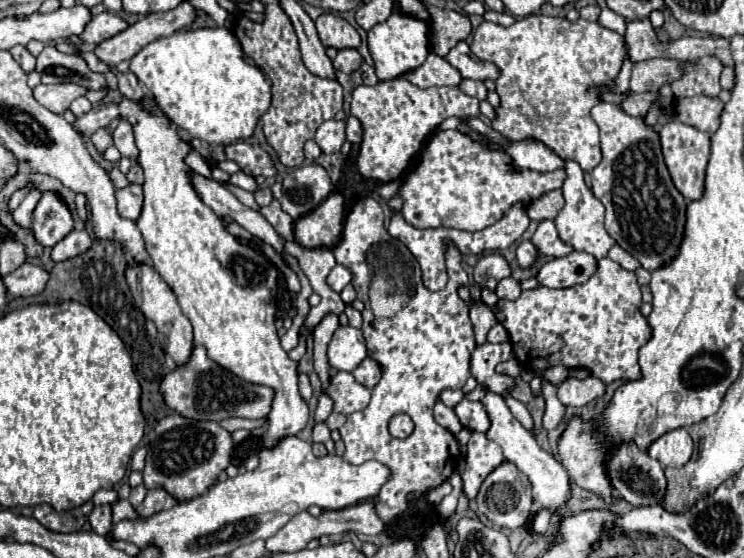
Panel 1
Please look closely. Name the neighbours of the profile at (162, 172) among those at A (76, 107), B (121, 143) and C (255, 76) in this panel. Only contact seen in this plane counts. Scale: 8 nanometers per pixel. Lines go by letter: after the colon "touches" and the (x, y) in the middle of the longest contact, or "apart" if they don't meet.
A: touches (85, 113)
B: touches (133, 136)
C: touches (165, 115)

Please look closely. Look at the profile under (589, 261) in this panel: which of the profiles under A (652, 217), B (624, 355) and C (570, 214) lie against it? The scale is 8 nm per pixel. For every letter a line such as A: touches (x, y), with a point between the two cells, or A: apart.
A: apart
B: touches (572, 285)
C: touches (588, 253)

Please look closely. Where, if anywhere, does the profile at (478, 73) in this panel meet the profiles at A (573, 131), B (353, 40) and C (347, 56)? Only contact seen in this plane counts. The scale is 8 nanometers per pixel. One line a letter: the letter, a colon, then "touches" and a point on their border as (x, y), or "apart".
A: touches (486, 61)
B: apart
C: apart

